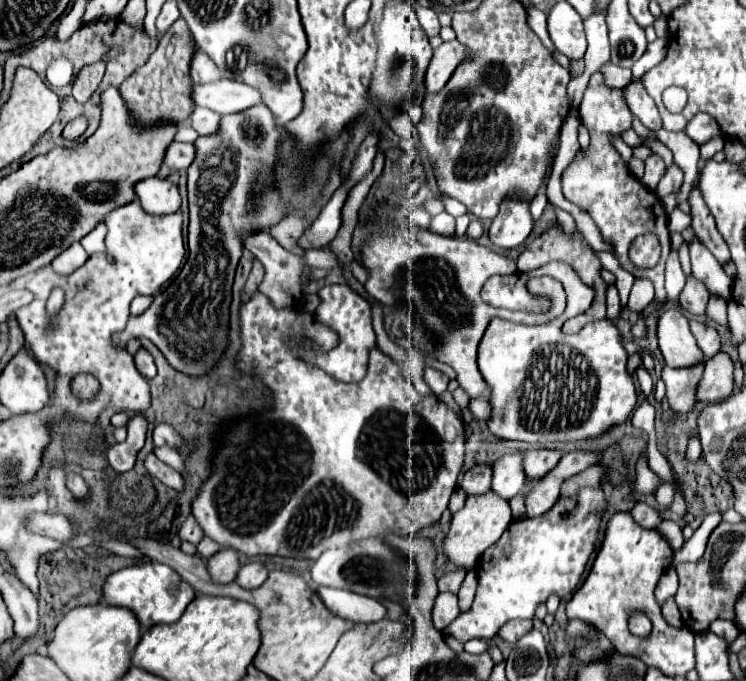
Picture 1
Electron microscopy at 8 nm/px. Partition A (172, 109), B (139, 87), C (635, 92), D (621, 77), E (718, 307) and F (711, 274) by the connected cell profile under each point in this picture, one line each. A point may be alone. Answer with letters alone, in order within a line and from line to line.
A B
C
D
E
F

